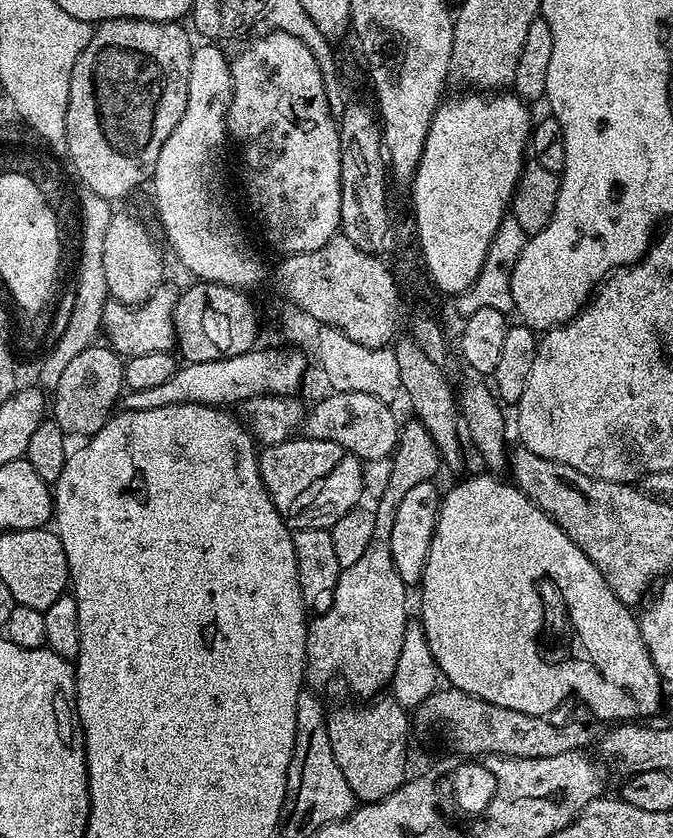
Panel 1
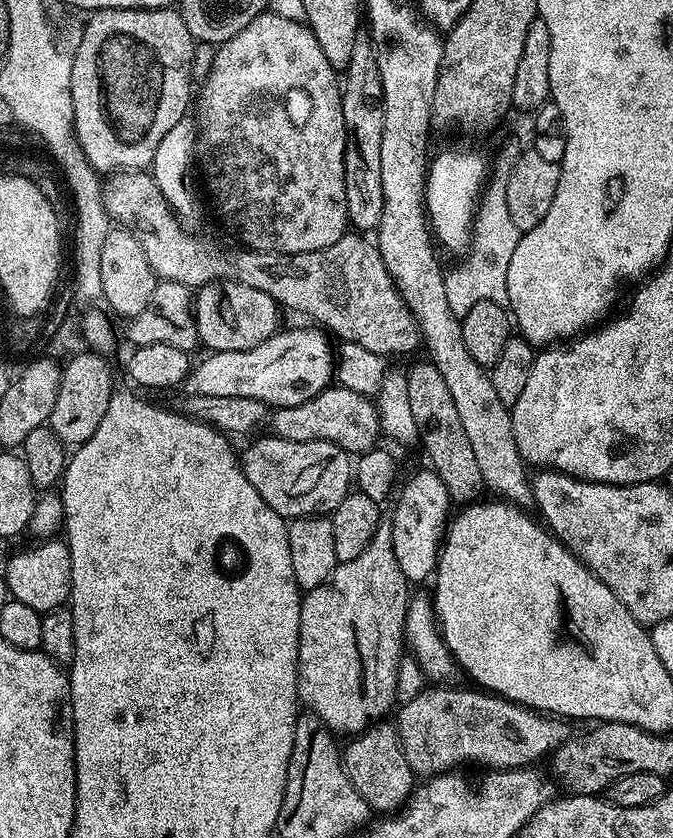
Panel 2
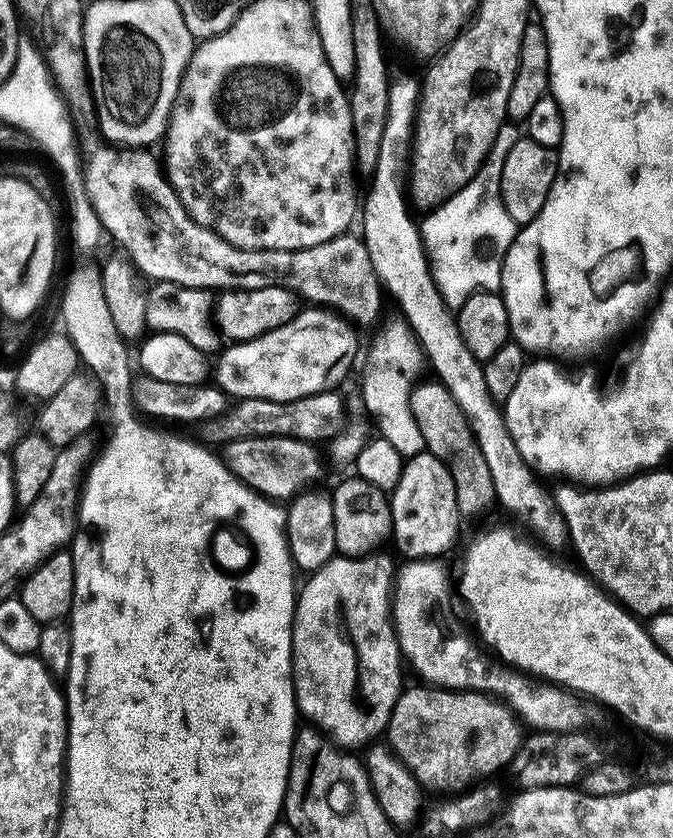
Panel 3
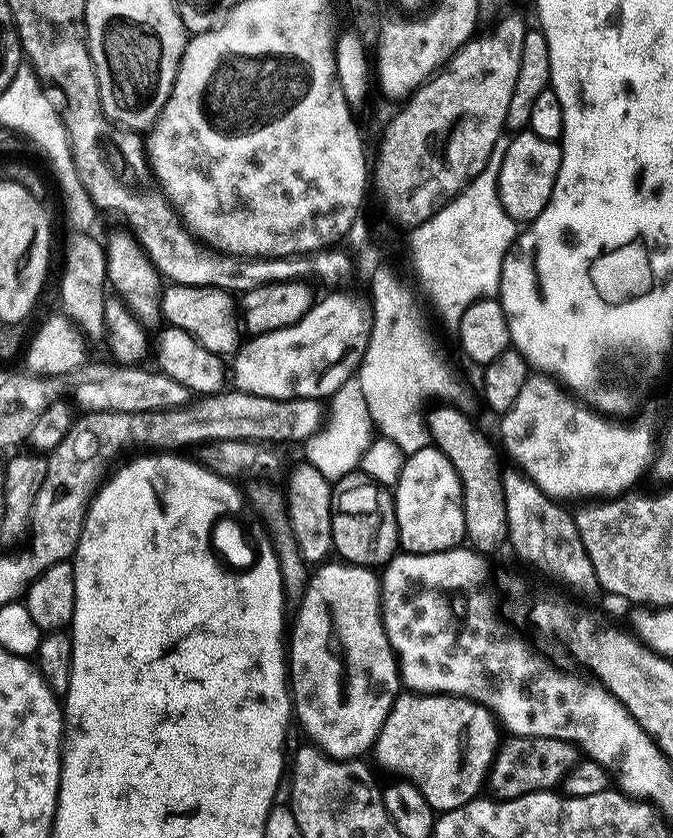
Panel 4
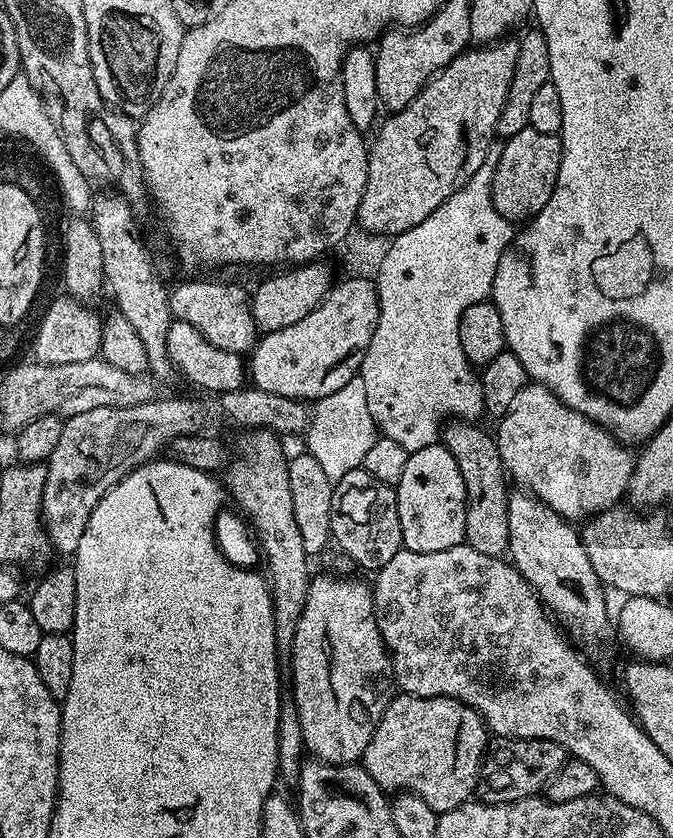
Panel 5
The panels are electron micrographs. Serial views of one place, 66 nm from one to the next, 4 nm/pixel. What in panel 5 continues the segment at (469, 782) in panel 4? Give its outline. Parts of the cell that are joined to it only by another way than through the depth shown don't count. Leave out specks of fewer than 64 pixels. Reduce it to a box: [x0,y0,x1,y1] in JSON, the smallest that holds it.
[362,694,490,813]

